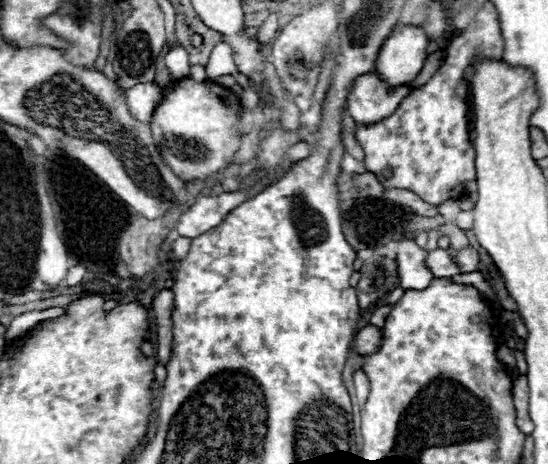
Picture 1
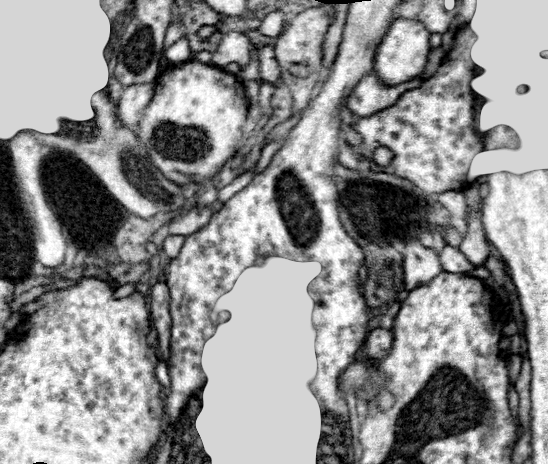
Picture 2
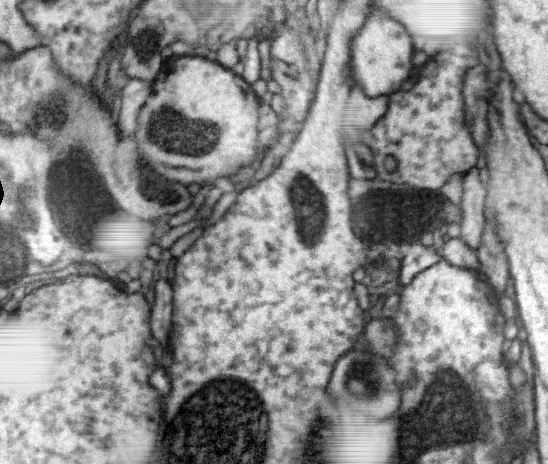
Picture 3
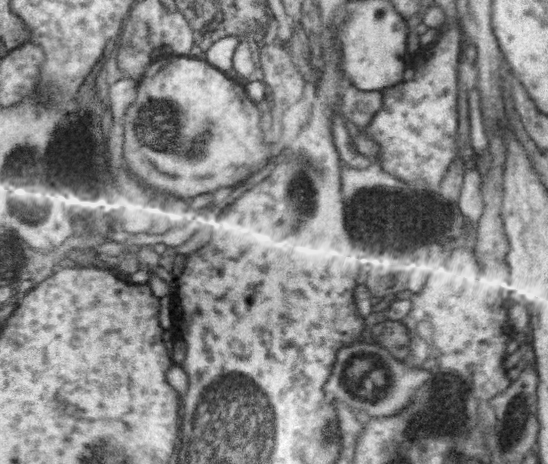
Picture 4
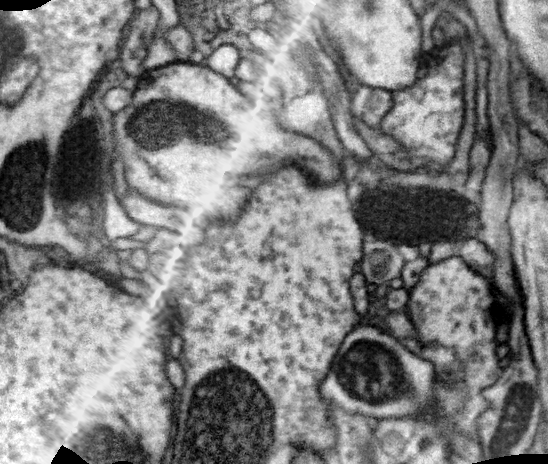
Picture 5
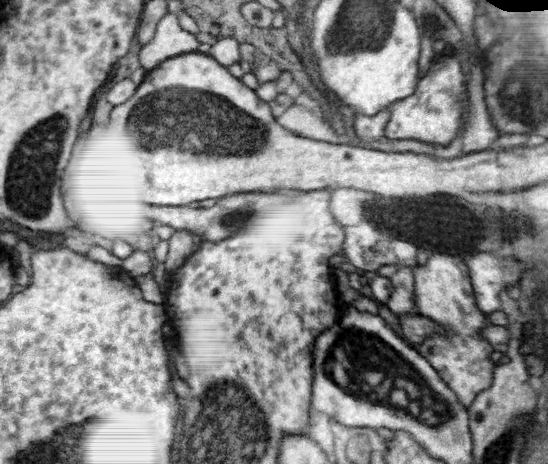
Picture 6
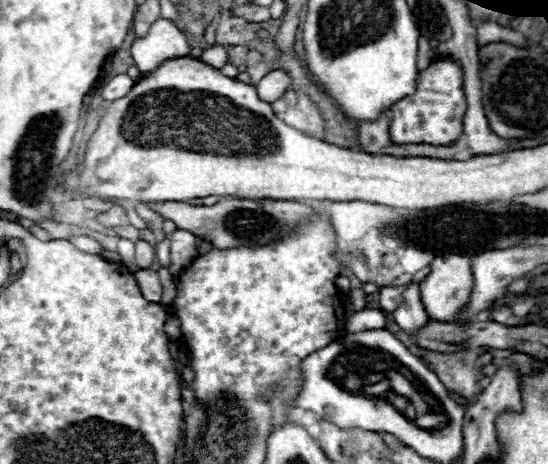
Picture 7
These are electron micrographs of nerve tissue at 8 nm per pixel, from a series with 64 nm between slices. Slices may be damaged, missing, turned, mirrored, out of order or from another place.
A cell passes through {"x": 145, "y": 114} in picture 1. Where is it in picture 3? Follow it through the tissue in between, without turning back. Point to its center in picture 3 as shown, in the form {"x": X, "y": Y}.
{"x": 135, "y": 95}

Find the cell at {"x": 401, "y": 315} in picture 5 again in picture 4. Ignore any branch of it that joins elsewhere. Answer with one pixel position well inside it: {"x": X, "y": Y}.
{"x": 393, "y": 336}

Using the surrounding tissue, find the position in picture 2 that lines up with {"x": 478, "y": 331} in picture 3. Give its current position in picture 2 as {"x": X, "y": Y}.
{"x": 477, "y": 329}

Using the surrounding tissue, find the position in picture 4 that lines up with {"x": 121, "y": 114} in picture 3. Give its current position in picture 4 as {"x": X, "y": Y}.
{"x": 114, "y": 112}

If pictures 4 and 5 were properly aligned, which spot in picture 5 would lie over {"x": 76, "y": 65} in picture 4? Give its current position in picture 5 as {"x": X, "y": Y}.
{"x": 76, "y": 73}

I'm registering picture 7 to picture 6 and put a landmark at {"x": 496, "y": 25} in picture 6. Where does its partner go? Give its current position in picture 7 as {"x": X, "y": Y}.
{"x": 491, "y": 29}

